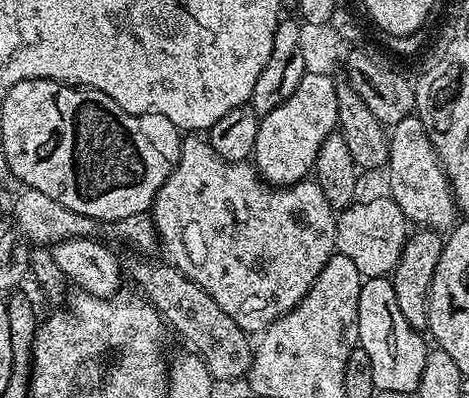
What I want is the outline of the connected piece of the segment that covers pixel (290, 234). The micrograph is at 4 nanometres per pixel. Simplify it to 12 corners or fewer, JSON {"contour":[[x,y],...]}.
{"contour":[[189,134],[150,208],[242,330],[337,254],[319,183],[274,187]]}

